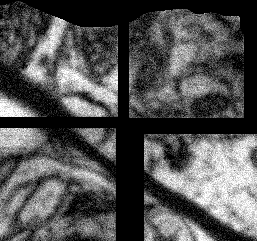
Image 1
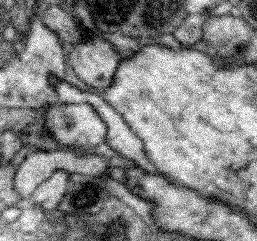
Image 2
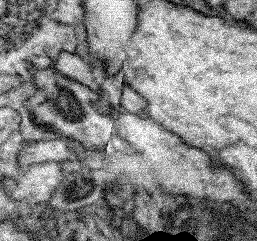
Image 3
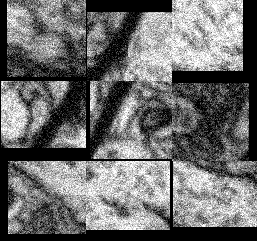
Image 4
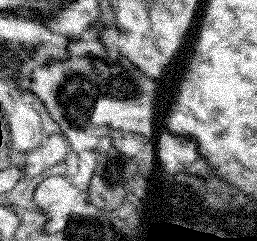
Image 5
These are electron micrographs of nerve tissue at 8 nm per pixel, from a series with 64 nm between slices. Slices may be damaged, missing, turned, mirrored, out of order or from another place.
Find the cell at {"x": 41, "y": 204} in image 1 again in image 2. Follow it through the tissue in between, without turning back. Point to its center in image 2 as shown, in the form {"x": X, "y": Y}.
{"x": 48, "y": 196}

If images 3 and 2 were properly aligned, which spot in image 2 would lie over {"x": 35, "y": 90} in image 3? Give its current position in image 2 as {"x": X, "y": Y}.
{"x": 30, "y": 112}

